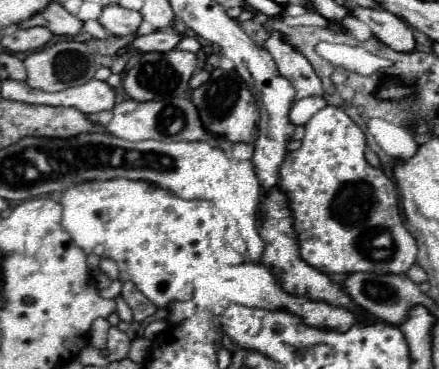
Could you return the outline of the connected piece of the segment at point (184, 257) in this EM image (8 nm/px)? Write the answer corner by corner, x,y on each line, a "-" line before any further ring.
109,179
81,183
63,193
61,207
61,225
69,231
75,245
85,253
113,259
119,265
119,279
133,281
157,307
191,299
199,257
213,255
223,245
221,235
213,235
211,201
187,201
147,181

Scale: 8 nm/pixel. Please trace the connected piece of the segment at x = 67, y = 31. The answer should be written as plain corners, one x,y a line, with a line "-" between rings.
51,1
43,13
37,13
25,23
21,23
21,27
35,27
35,25
51,29
53,35
77,35
83,27
83,21
67,13
59,3

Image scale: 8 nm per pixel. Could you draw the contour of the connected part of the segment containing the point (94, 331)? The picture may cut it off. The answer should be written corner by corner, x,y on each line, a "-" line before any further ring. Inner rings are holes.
97,319
97,321
93,321
89,343
91,343
95,349
105,349
105,345
107,345
107,329
109,329
107,319

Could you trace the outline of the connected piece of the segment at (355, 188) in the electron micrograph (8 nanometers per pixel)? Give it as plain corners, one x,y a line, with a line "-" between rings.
327,105
315,113
305,125
305,137
297,151
287,153
279,171
279,187
289,197
289,207
295,217
295,231
299,235
301,257
325,273
405,273
417,257
413,235
403,227
399,215
399,201
393,181
365,161
365,133
353,123
341,107

